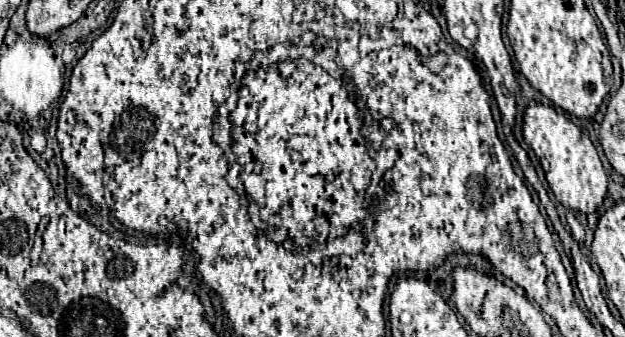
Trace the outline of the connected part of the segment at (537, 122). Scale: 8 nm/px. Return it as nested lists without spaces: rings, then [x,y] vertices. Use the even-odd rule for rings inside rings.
[[[531,104],[523,116],[523,138],[539,158],[557,202],[579,212],[593,212],[601,206],[607,194],[607,174],[593,142],[565,114],[551,106]]]

